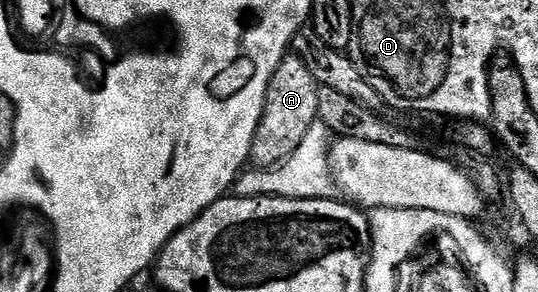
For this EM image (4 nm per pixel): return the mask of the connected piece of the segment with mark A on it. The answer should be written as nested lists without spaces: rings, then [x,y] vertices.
[[[287,55],[279,63],[271,83],[267,87],[267,99],[255,139],[251,143],[249,156],[257,167],[276,167],[286,161],[307,139],[307,131],[318,124],[317,108],[319,107],[318,84],[307,69],[307,63],[295,55]]]

